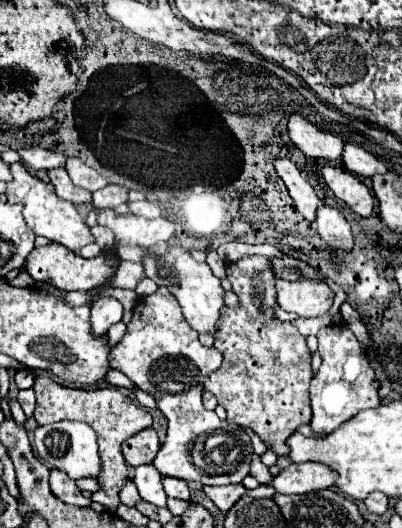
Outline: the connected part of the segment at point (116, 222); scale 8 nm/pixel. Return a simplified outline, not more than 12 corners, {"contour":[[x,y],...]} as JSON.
{"contour":[[101,209],[115,245],[151,247],[175,231],[171,219]]}

